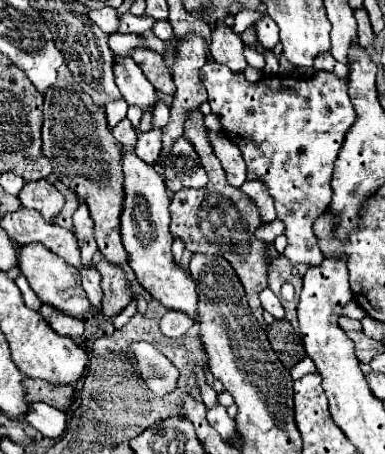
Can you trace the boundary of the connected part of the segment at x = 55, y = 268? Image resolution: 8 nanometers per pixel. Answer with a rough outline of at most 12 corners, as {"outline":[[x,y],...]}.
{"outline":[[43,245],[17,247],[37,297],[81,317],[81,275]]}

